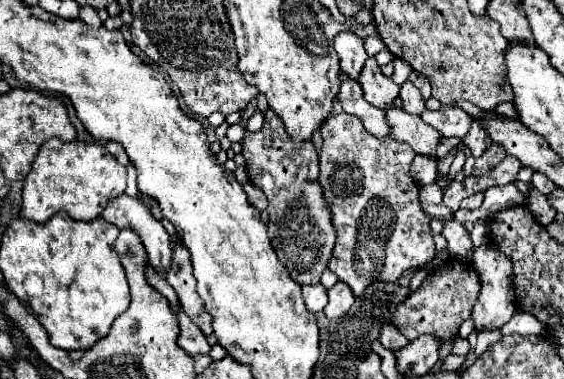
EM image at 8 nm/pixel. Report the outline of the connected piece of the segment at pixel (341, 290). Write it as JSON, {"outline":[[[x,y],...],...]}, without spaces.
{"outline":[[[338,281],[330,291],[328,291],[328,305],[324,307],[326,317],[336,319],[342,317],[344,313],[348,313],[348,309],[354,303],[354,293],[350,291],[350,287],[342,281]]]}

